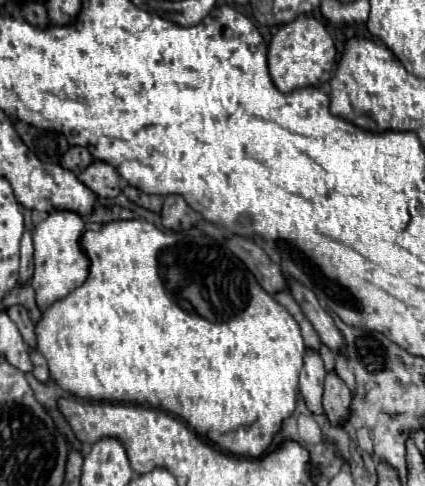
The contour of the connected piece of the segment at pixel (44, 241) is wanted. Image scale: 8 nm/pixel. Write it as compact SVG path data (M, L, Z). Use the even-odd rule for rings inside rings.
M60 210L52 212L46 220L36 224L32 230L34 236L34 276L32 276L32 288L36 292L36 304L44 312L48 306L52 306L56 300L64 298L68 292L78 288L86 276L88 276L88 258L80 250L78 240L84 232L84 222L78 214Z

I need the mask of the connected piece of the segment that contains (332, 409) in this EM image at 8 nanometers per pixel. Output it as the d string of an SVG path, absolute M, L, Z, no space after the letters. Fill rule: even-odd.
M330 370L326 374L322 402L324 402L324 414L330 418L330 422L332 424L342 424L344 416L348 416L350 390L334 370Z

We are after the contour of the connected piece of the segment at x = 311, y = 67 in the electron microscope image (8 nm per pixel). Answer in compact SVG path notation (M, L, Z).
M298 16L294 22L284 24L272 38L268 48L268 68L272 82L280 92L292 92L304 86L320 88L332 78L336 62L336 46L322 22L312 16Z

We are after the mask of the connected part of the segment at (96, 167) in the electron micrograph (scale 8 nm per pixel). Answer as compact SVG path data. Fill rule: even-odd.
M94 160L86 170L82 170L78 174L78 180L86 184L92 192L96 192L96 196L100 198L114 198L120 194L118 172L110 164L104 164L100 160Z

